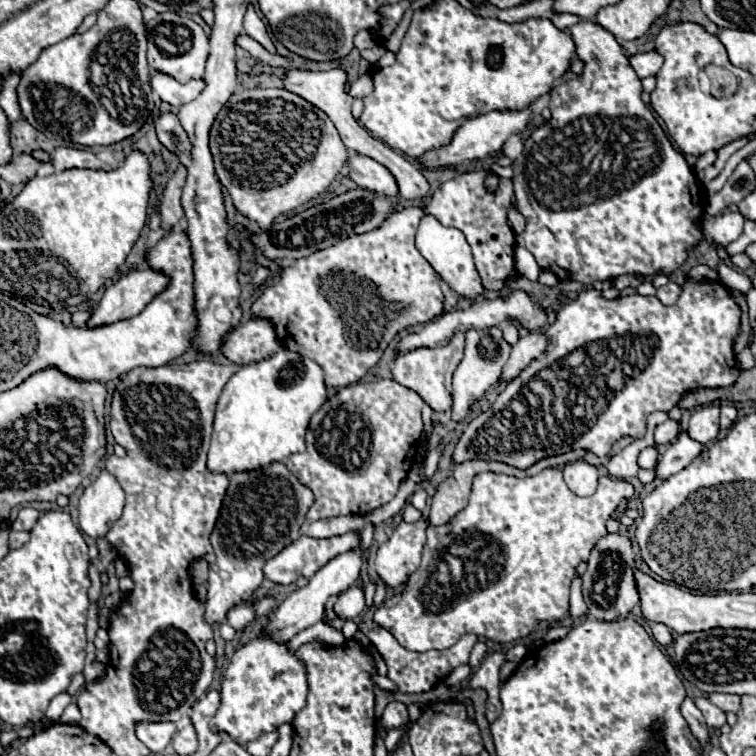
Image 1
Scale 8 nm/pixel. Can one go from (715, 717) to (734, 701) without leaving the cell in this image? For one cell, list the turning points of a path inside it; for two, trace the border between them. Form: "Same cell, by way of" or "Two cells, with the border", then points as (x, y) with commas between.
Two cells, with the border (707, 695), (708, 700), (712, 702), (714, 706), (718, 706), (718, 708), (721, 708), (726, 713)

